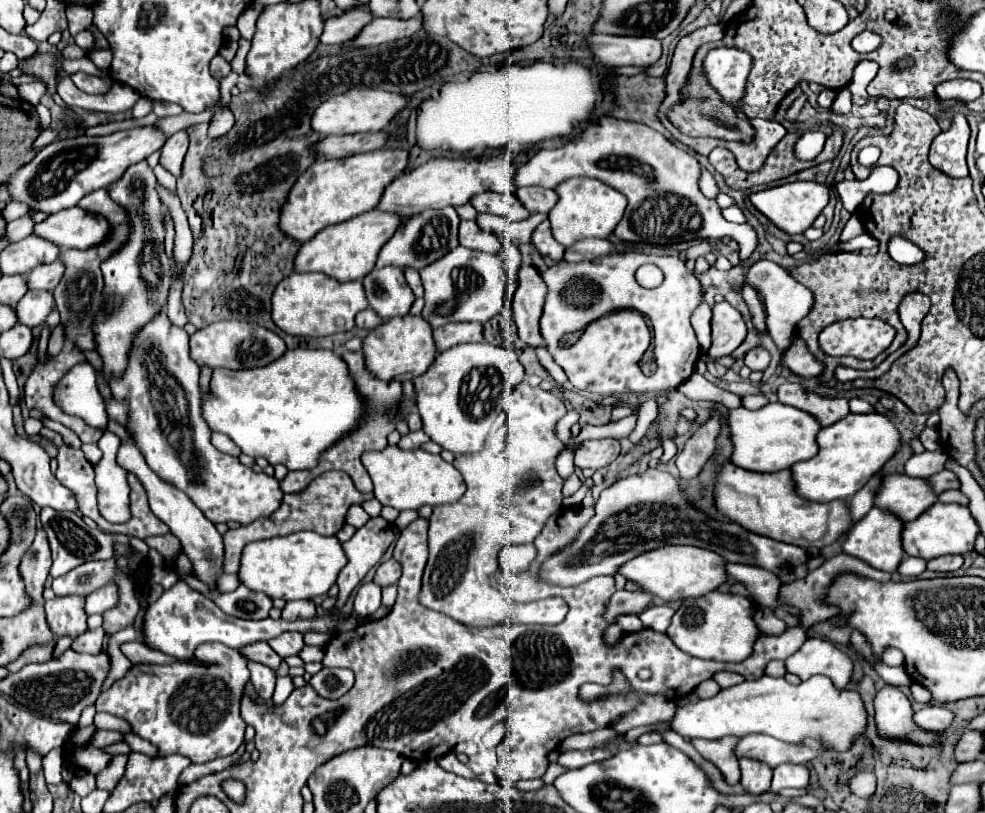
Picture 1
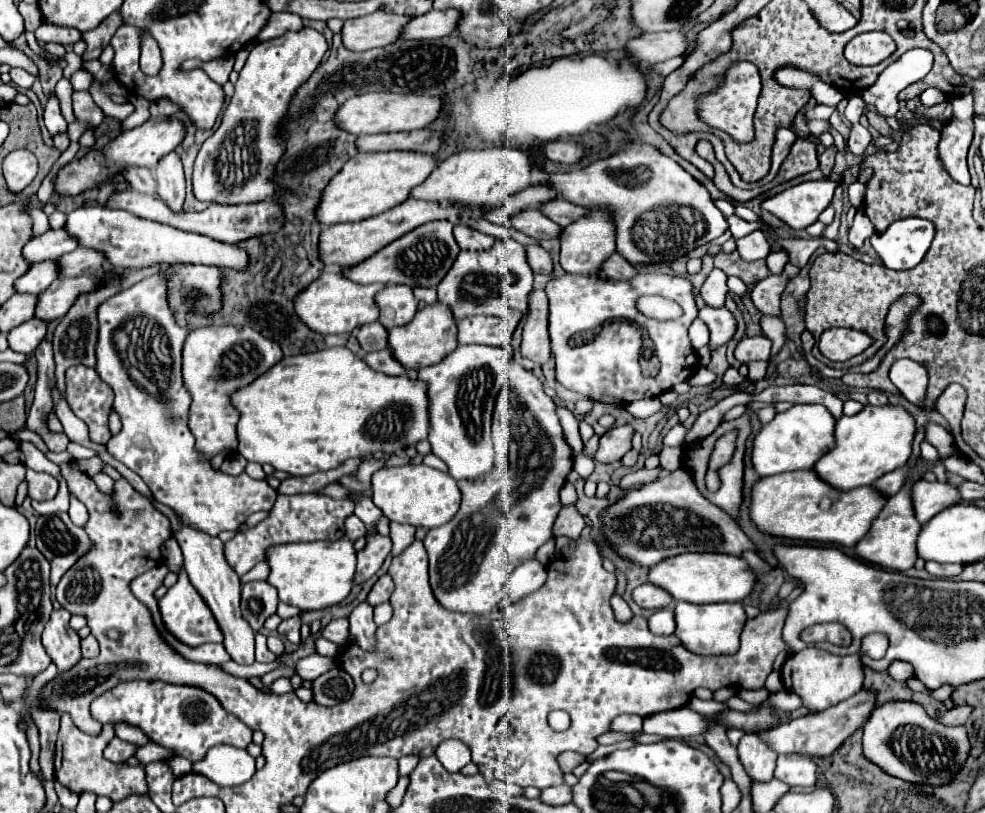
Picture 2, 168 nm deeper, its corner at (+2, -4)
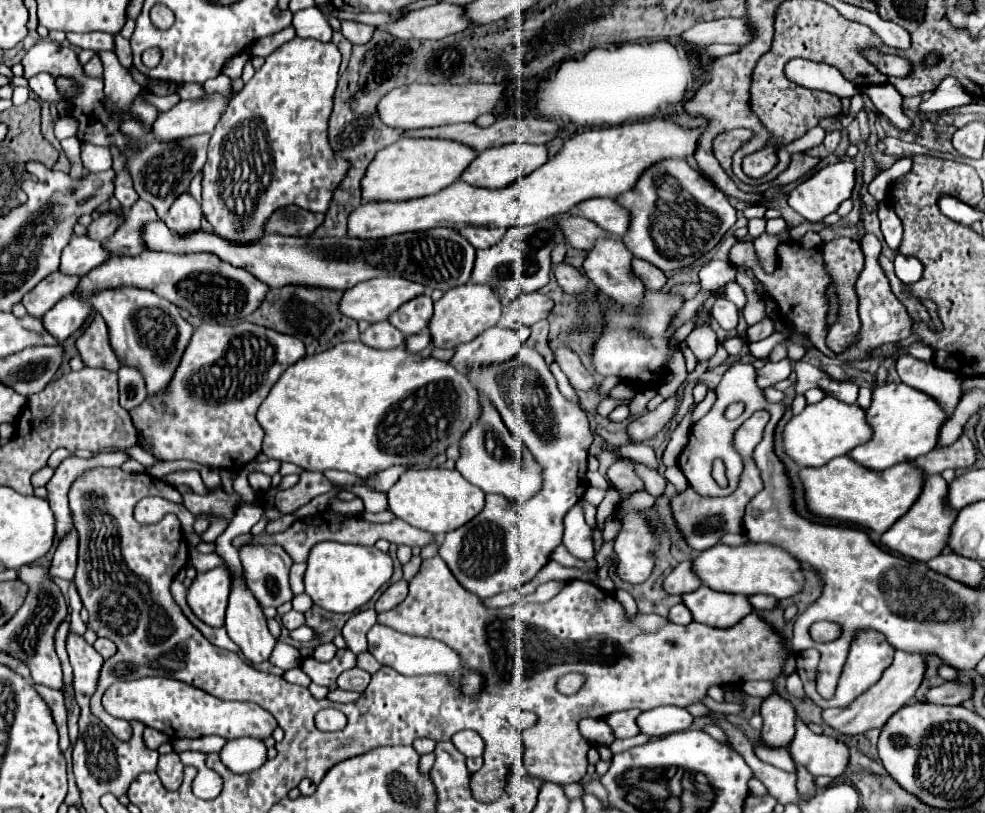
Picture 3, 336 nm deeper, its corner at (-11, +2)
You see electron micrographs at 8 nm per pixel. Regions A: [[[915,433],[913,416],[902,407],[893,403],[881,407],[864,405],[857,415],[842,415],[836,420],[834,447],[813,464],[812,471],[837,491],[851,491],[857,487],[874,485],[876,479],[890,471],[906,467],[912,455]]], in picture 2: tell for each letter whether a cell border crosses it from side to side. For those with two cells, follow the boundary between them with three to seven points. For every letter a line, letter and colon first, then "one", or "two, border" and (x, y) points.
A: one

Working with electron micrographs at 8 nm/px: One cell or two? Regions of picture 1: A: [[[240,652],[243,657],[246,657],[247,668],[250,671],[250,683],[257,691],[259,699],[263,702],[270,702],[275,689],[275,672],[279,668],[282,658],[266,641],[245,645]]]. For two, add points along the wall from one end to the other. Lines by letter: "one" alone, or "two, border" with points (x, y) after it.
A: two, border (247, 660), (252, 659), (262, 662), (275, 670)

